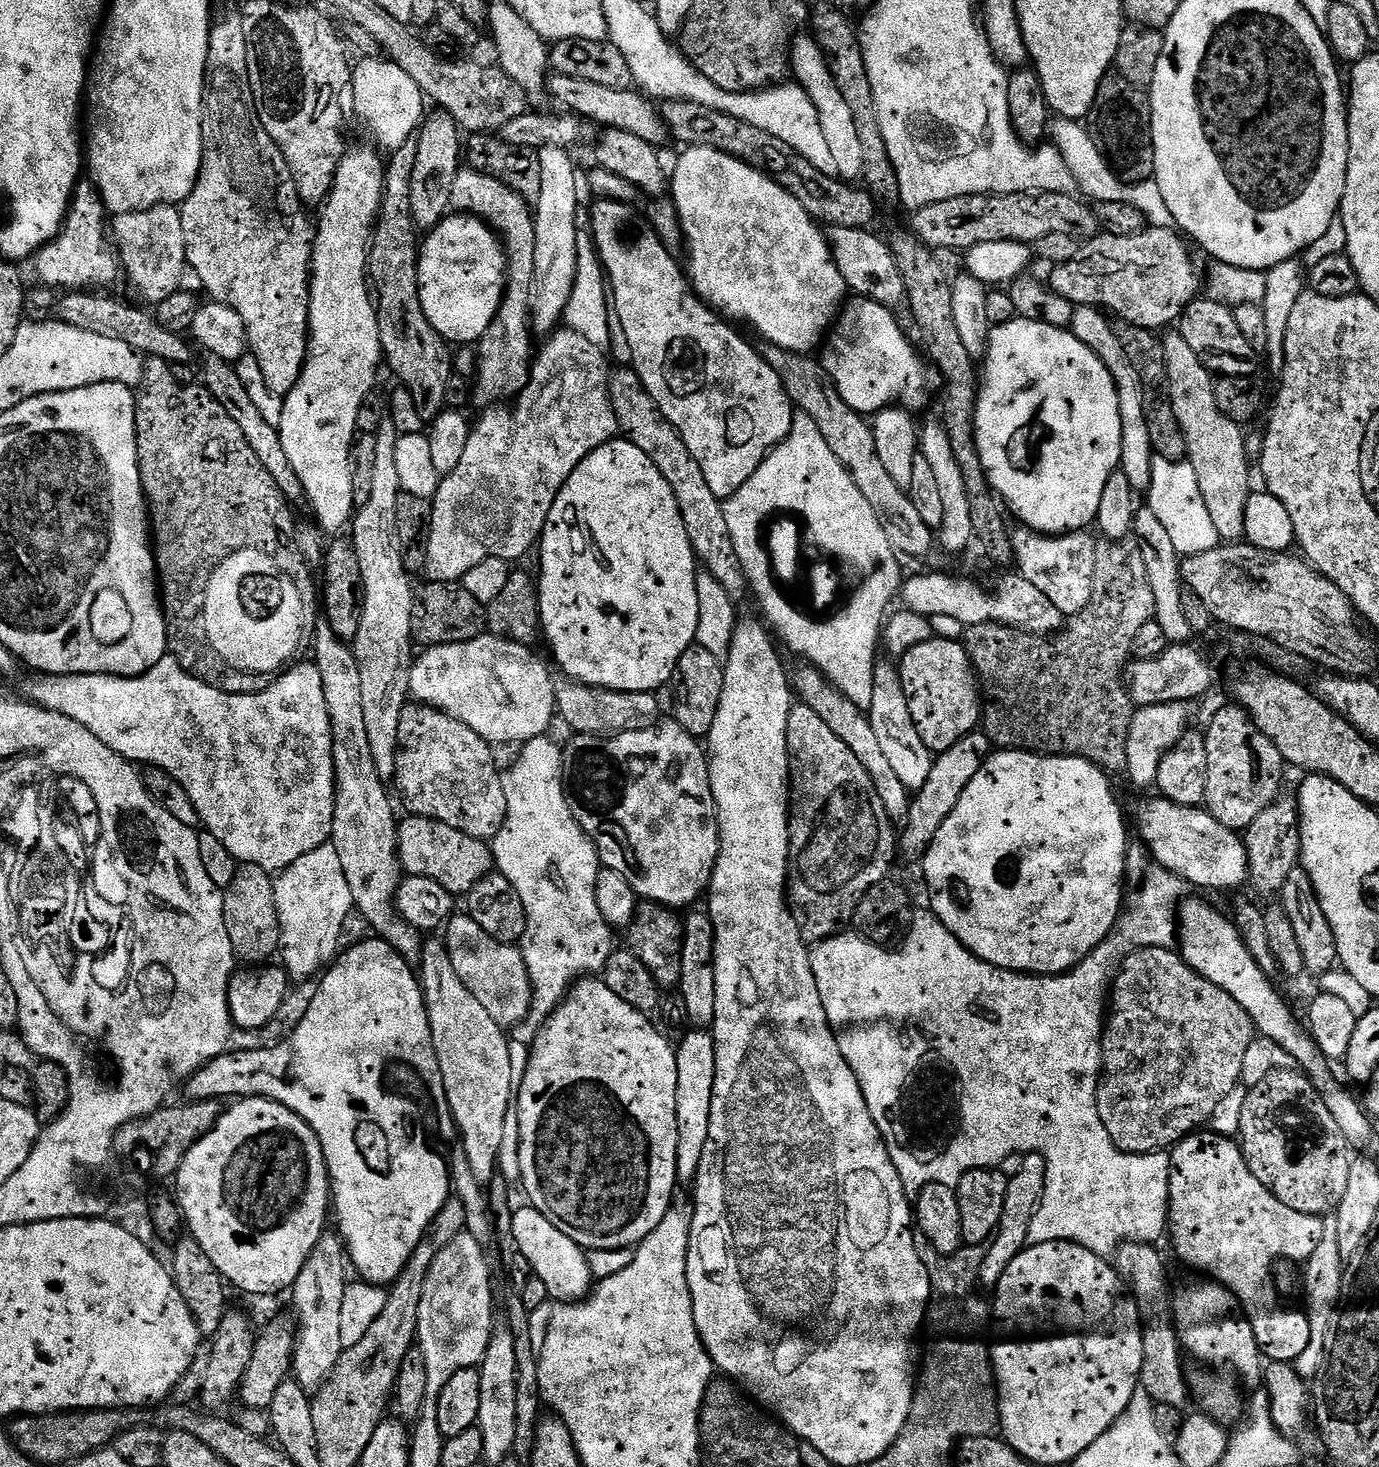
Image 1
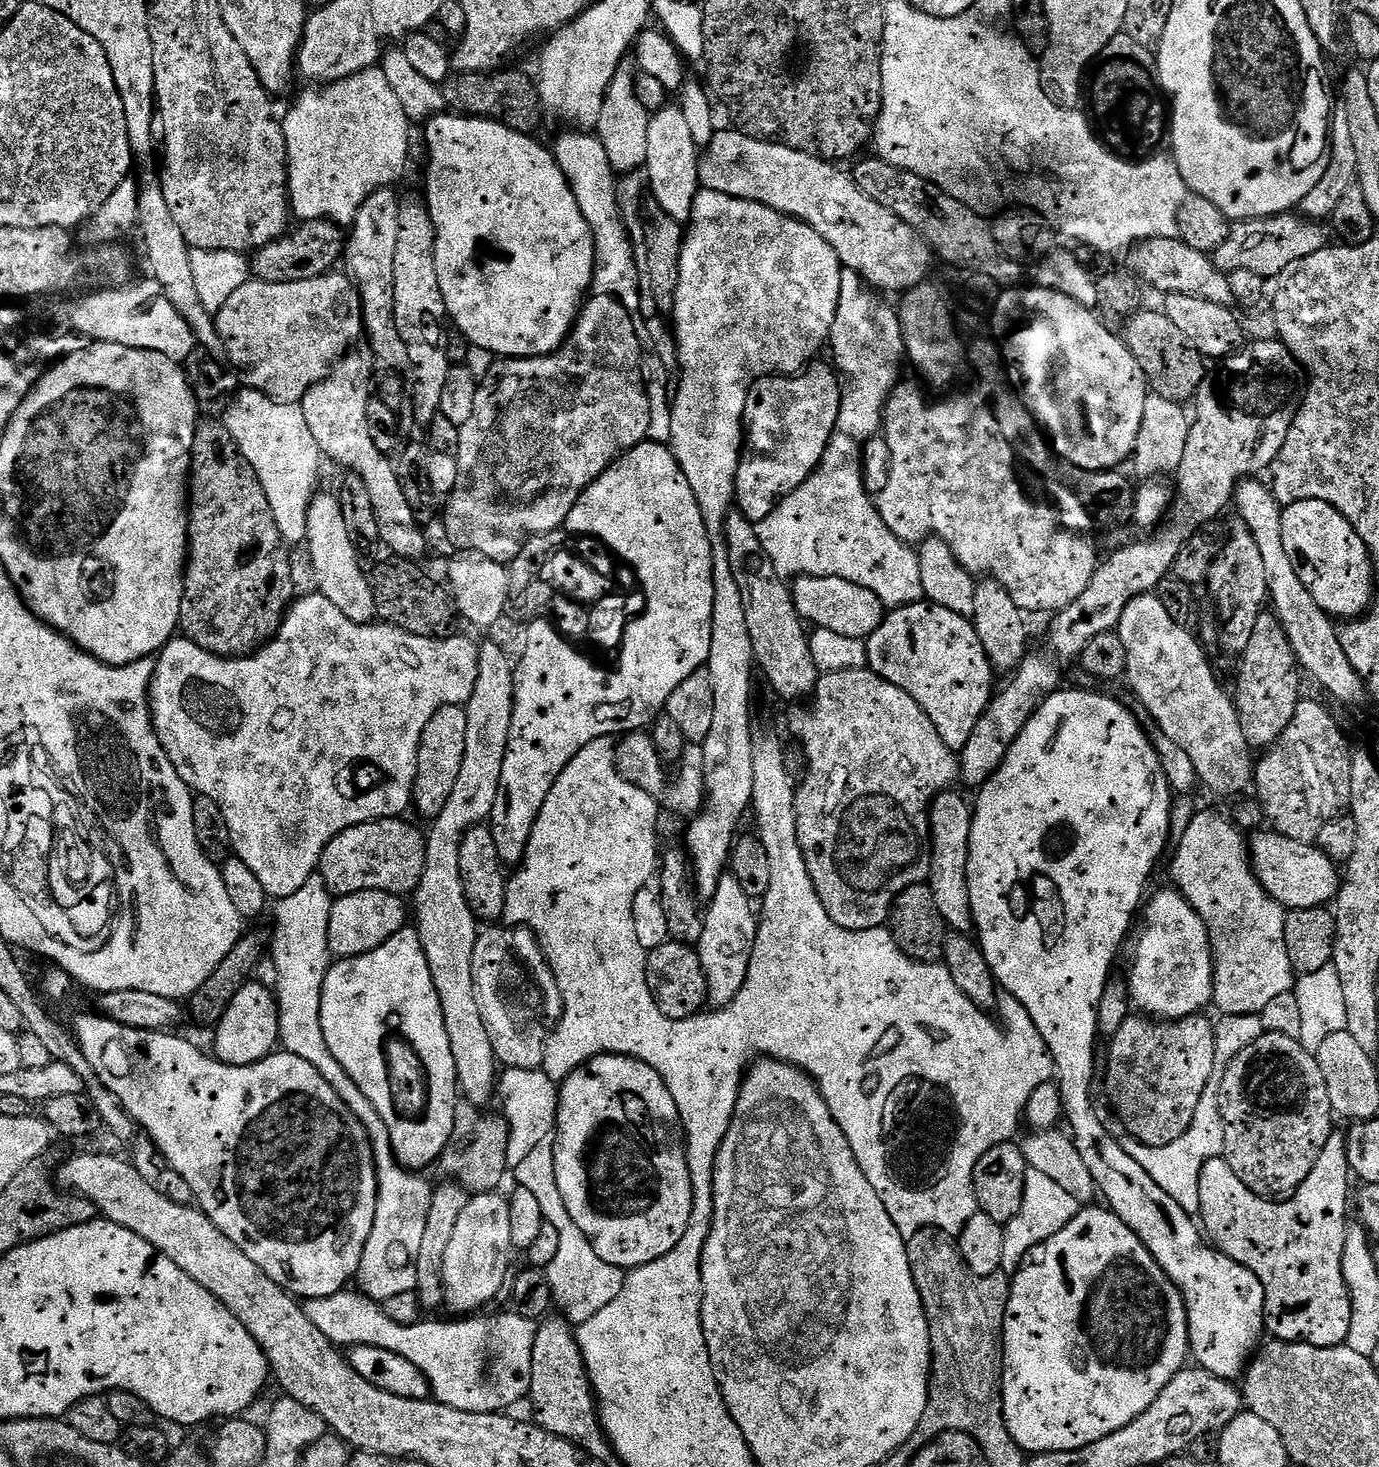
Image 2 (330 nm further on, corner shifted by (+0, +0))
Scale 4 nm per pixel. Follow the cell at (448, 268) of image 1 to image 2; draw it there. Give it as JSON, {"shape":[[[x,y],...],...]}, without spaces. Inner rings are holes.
{"shape":[[[441,114],[427,121],[424,140],[428,143],[428,196],[426,203],[430,218],[436,227],[436,265],[438,266],[438,286],[442,290],[444,305],[451,323],[468,339],[471,347],[484,352],[493,352],[496,358],[519,358],[522,356],[545,356],[557,352],[564,340],[572,332],[572,325],[589,295],[592,275],[596,265],[596,247],[590,226],[578,210],[578,202],[570,190],[564,171],[558,166],[555,155],[548,152],[529,133],[519,132],[483,116]]]}

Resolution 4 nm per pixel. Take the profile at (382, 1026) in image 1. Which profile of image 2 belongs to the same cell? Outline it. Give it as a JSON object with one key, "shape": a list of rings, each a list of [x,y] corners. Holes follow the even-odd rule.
{"shape":[[[406,926],[394,938],[366,954],[337,959],[324,979],[320,1017],[330,1054],[342,1062],[342,1070],[354,1078],[358,1090],[374,1102],[397,1162],[409,1170],[424,1170],[420,1168],[431,1164],[433,1167],[452,1137],[458,1085],[438,990],[434,990],[434,978],[415,927]]]}

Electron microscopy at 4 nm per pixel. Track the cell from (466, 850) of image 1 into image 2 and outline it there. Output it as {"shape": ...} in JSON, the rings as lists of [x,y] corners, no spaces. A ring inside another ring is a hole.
{"shape":[[[393,818],[391,820],[371,820],[365,824],[354,826],[342,834],[338,834],[326,846],[320,856],[318,874],[323,878],[333,897],[349,896],[366,890],[382,890],[397,894],[415,893],[420,885],[422,870],[426,870],[426,836],[419,832],[412,824],[407,824],[407,819]]]}

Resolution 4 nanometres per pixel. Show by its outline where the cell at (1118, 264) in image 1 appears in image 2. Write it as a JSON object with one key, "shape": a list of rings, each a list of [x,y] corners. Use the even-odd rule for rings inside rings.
{"shape":[[[1283,212],[1281,216],[1267,216],[1257,220],[1242,220],[1233,223],[1228,230],[1228,237],[1215,252],[1211,253],[1212,261],[1218,266],[1218,270],[1223,272],[1233,272],[1234,270],[1251,270],[1265,278],[1275,278],[1290,266],[1290,262],[1298,262],[1302,258],[1310,258],[1310,254],[1318,254],[1318,250],[1329,247],[1330,228],[1327,223],[1317,222],[1305,218],[1300,214]]]}

